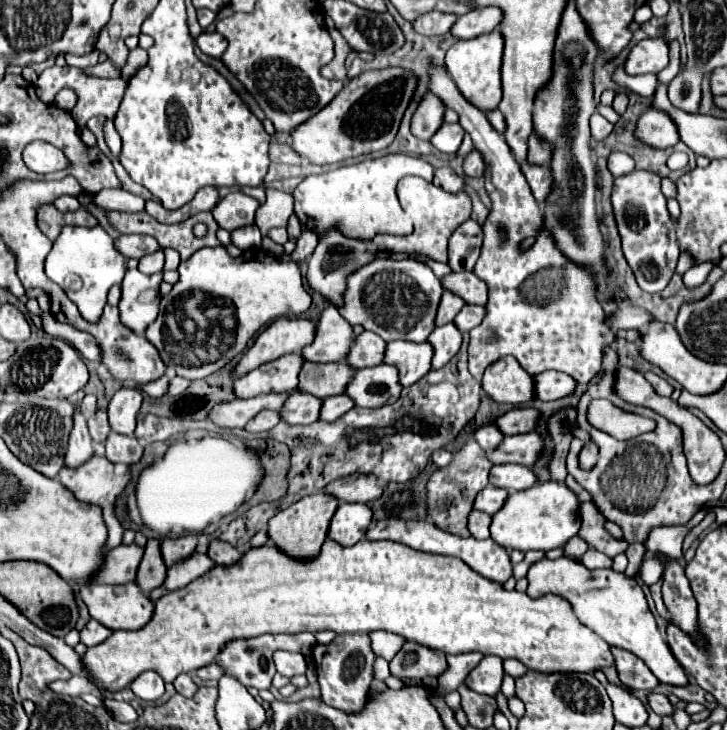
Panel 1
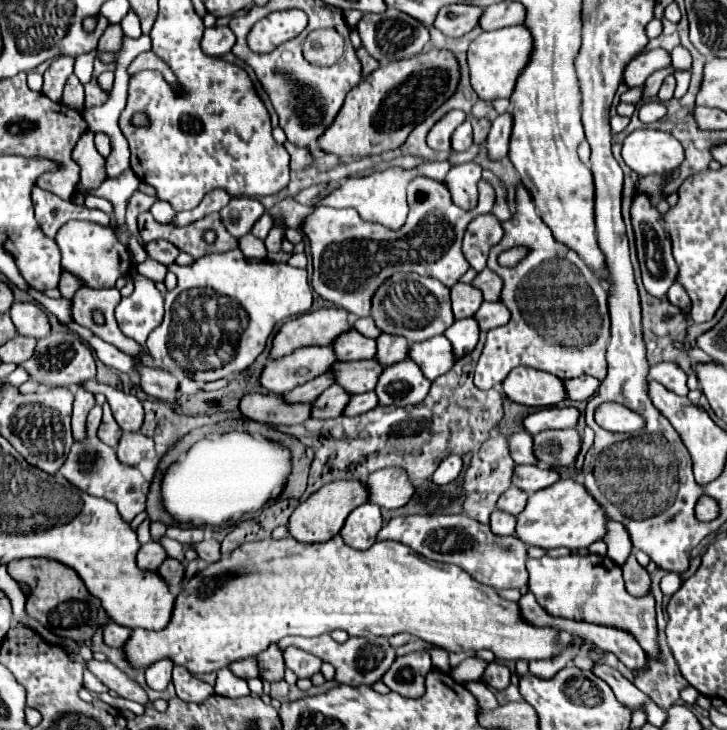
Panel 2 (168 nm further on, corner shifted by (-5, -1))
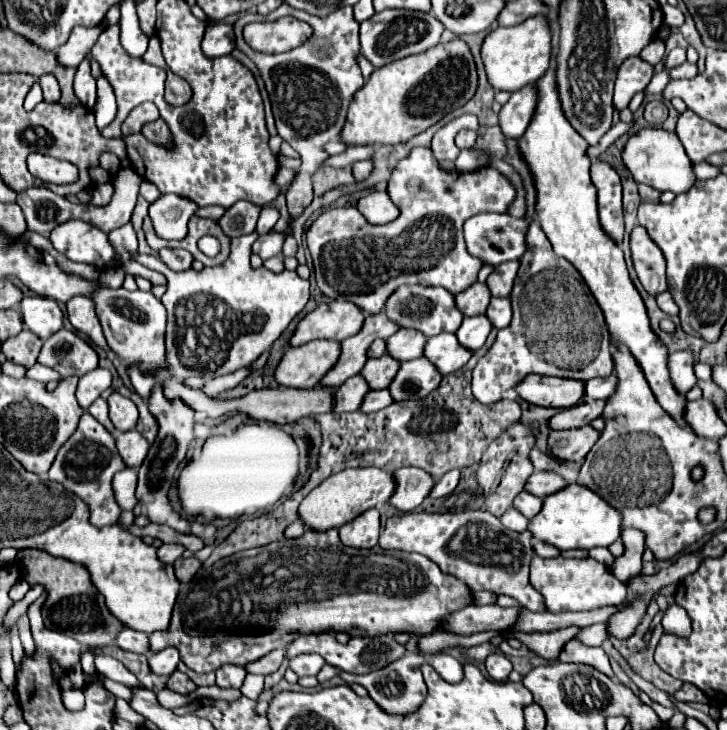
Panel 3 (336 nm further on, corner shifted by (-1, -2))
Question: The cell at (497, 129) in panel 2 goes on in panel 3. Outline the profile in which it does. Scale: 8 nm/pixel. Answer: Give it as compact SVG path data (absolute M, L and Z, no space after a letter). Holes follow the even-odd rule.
M526 85L520 91L512 93L510 101L500 109L500 129L506 139L518 139L524 135L532 113L536 109L536 89L534 85Z

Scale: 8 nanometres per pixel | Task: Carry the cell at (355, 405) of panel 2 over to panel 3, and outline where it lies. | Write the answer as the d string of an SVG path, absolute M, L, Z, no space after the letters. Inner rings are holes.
M368 391L362 405L360 405L360 411L364 413L370 413L370 411L378 411L378 409L384 409L392 403L392 397L388 395L388 391Z

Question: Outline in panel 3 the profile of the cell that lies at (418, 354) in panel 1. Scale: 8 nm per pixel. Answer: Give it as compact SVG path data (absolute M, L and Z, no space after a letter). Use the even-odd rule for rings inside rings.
M440 333L426 341L424 357L432 361L432 365L436 365L438 373L446 375L460 369L472 357L472 353L458 343L456 335Z

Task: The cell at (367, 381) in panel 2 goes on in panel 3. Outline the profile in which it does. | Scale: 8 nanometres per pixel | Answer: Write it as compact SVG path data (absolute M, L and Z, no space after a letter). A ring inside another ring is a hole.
M384 355L380 359L368 359L360 375L364 377L364 381L368 381L370 389L386 389L396 371L398 371L398 361L392 359L390 355Z

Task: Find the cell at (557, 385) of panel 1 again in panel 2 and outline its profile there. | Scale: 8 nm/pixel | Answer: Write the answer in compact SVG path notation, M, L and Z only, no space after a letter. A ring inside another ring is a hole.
M578 376L572 380L564 380L566 382L566 392L570 400L588 400L596 394L600 380L592 378L592 376Z

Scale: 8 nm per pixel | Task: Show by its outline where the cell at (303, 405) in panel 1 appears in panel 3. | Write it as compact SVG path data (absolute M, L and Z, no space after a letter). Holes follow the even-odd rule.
M360 375L350 377L346 383L342 383L336 389L336 405L332 407L332 411L336 413L346 413L346 411L356 411L362 403L362 397L366 395L368 385Z

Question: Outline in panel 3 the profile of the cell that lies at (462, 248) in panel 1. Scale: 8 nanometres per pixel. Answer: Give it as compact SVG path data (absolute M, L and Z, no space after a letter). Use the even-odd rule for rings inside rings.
M478 213L470 217L464 223L464 239L466 239L468 253L490 267L496 267L508 259L520 259L522 253L526 251L524 235L528 229L526 225L528 221L530 219L516 219L506 213Z

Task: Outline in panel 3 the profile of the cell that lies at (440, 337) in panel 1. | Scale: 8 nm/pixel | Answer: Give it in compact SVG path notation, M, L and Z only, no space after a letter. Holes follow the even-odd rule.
M476 315L476 317L464 317L460 329L456 331L456 337L460 345L466 345L466 349L480 349L490 333L492 325L486 315Z

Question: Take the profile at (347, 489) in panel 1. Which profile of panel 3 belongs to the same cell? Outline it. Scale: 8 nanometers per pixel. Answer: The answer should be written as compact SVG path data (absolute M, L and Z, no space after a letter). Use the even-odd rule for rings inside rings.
M400 467L392 471L392 477L396 481L396 493L392 493L388 503L404 513L414 511L434 485L434 479L418 467Z

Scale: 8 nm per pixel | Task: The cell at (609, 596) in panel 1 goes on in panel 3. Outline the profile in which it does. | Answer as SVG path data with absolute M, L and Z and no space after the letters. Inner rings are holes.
M538 555L532 557L530 565L530 583L544 597L544 605L550 613L562 611L592 611L606 605L622 605L628 597L626 585L616 579L604 563L596 559L542 559Z

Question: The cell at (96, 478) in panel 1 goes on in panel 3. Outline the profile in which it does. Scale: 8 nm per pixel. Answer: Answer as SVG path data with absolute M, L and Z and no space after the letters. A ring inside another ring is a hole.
M86 411L80 417L78 429L70 437L70 441L64 443L64 447L56 455L56 461L52 463L52 467L48 471L48 477L52 481L62 483L66 491L84 499L90 505L90 511L92 511L90 523L96 525L96 527L104 527L104 525L118 523L118 519L122 515L122 509L120 509L120 505L116 503L116 497L114 497L112 477L118 471L122 471L124 467L126 465L118 455L118 449L114 445L114 437Z

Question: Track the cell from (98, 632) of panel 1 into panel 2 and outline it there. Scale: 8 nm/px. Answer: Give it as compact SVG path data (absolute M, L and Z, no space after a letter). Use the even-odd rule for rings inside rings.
M110 622L106 624L104 628L104 642L108 646L116 646L116 648L122 648L126 644L126 640L130 638L132 630L130 628L124 628L124 626L118 626L116 622Z

